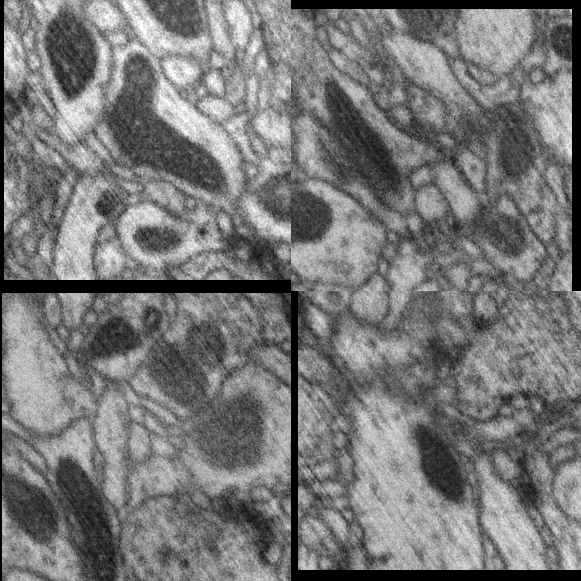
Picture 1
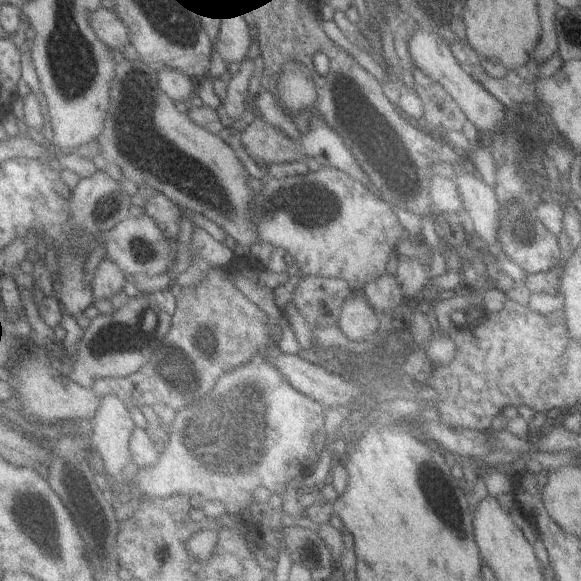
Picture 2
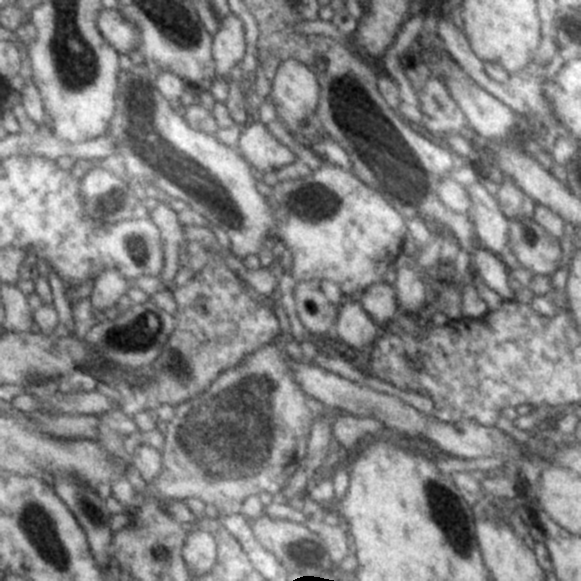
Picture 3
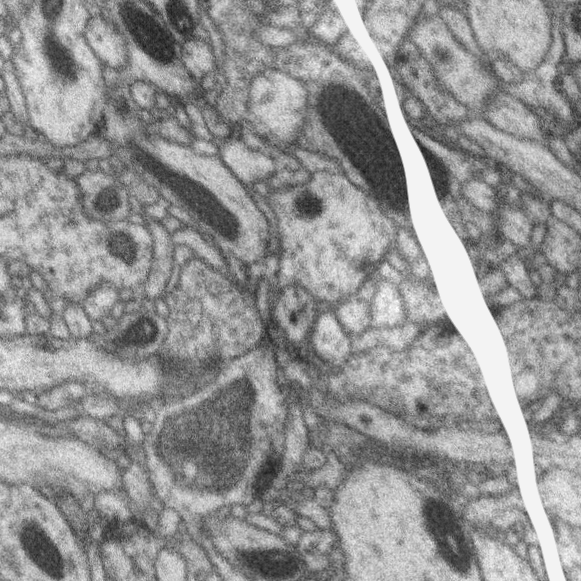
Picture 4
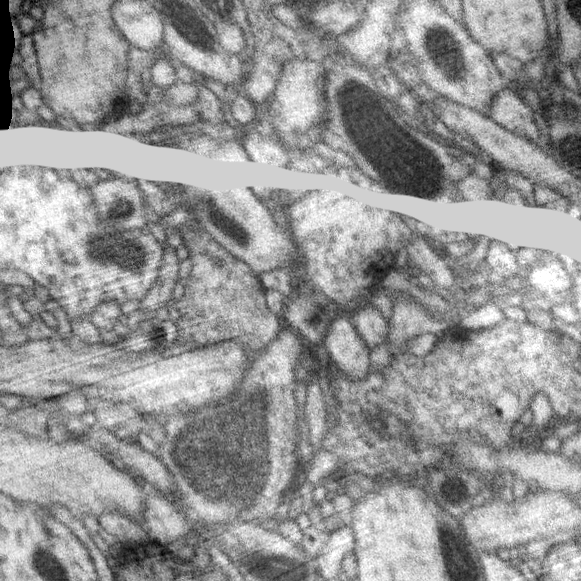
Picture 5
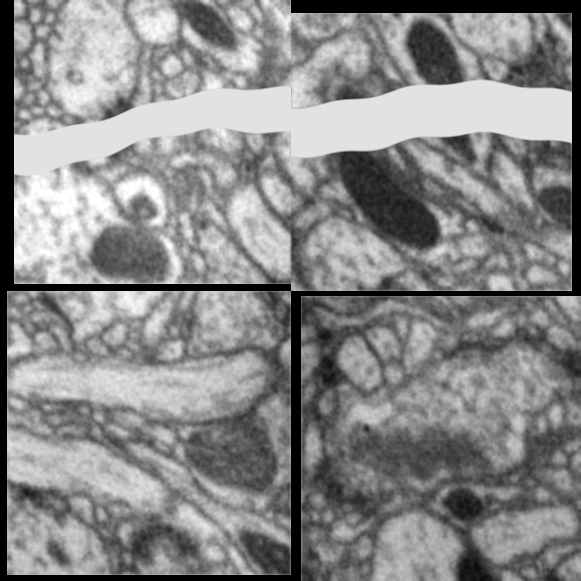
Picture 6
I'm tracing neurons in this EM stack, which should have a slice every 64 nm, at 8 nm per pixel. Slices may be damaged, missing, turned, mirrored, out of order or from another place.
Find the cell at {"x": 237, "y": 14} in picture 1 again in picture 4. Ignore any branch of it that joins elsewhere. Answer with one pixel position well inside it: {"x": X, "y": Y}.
{"x": 197, "y": 59}

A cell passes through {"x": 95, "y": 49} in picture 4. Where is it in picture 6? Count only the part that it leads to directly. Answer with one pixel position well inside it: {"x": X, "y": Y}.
{"x": 155, "y": 19}

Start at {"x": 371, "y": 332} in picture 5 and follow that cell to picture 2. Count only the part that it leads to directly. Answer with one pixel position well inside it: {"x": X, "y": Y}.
{"x": 383, "y": 295}

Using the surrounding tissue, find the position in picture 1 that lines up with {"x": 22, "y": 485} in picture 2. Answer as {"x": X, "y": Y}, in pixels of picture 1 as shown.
{"x": 23, "y": 487}

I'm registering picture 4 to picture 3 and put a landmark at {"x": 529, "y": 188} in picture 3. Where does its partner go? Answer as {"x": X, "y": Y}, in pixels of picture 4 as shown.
{"x": 546, "y": 181}

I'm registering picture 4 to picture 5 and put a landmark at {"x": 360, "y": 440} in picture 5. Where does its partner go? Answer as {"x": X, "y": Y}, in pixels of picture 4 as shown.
{"x": 341, "y": 436}

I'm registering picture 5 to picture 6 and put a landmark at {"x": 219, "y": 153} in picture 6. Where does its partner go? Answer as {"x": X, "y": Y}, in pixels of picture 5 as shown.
{"x": 206, "y": 127}

